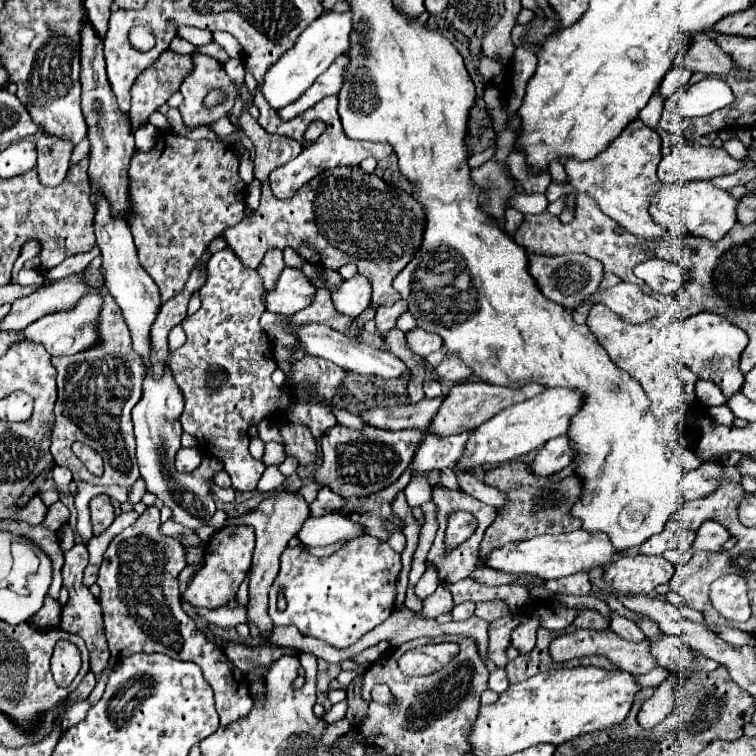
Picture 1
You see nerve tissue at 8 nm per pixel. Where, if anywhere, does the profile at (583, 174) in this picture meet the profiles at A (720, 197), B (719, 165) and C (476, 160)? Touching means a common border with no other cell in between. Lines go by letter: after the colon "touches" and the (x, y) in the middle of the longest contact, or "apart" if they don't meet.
A: touches (656, 190)
B: touches (657, 169)
C: apart

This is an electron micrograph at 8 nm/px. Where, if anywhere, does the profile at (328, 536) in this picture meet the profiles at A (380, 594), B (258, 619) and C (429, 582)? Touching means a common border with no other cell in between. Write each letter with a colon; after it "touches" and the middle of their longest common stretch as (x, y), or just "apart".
A: touches (354, 538)
B: touches (301, 525)
C: apart

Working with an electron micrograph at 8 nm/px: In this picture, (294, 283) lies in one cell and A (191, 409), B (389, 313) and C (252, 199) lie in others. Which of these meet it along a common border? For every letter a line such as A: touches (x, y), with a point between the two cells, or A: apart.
A: touches (263, 300)
B: apart
C: apart

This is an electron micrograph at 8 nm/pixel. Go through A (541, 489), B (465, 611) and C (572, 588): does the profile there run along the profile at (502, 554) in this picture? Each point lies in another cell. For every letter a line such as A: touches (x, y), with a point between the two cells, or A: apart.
A: touches (530, 538)
B: apart
C: touches (567, 575)

